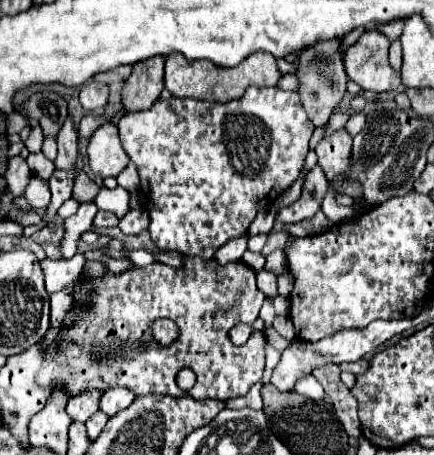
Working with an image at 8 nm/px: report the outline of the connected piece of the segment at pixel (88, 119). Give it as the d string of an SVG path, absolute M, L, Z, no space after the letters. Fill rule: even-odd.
M85 114L78 126L79 135L83 136L83 138L89 138L93 131L97 129L97 126L103 124L103 122L107 122L107 118L94 116L93 114Z

